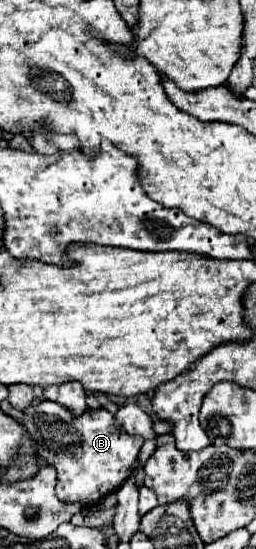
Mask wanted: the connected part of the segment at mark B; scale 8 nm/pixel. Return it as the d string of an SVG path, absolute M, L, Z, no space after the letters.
M42 400L38 406L30 406L24 412L24 426L28 434L38 440L46 436L46 442L54 442L54 468L58 472L56 496L66 504L96 506L116 488L120 488L132 474L144 440L130 436L122 426L116 426L114 414L106 408L84 410L74 416L56 402Z

